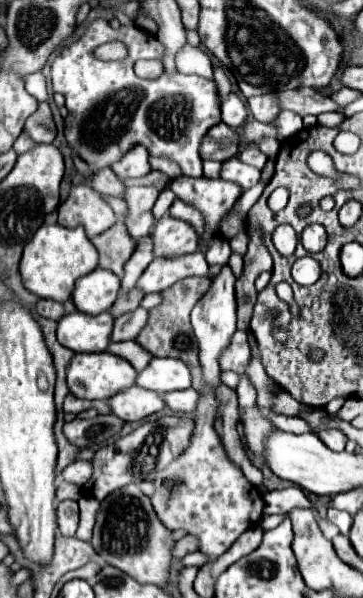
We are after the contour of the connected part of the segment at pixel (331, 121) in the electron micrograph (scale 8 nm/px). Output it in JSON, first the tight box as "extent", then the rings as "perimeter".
{"extent":[318,112,344,128],"perimeter":[[[338,112],[322,113],[318,116],[318,124],[329,128],[335,128],[342,123],[344,118],[344,115]]]}

